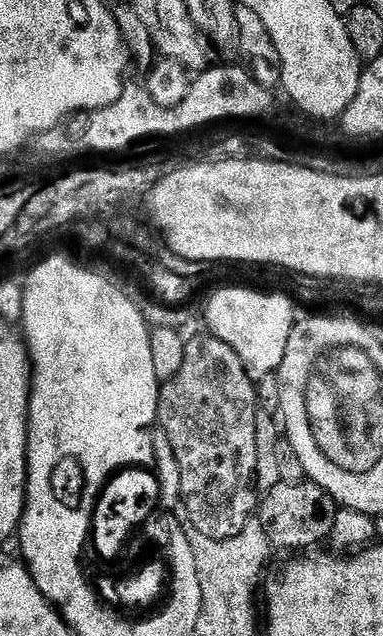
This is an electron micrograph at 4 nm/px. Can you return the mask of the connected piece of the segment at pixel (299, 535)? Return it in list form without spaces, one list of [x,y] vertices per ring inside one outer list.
[[[280,481],[272,491],[262,496],[261,506],[257,511],[258,522],[262,523],[267,539],[272,548],[287,553],[303,553],[306,547],[315,547],[326,540],[335,524],[337,504],[335,498],[316,483],[302,481],[285,483]]]

